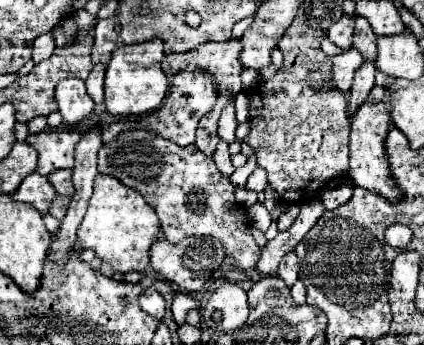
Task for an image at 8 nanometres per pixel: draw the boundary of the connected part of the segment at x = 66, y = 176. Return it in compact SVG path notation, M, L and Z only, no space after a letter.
M64 169L64 171L54 171L48 175L48 181L54 185L58 195L66 195L72 197L74 195L74 185L72 185L72 171Z

